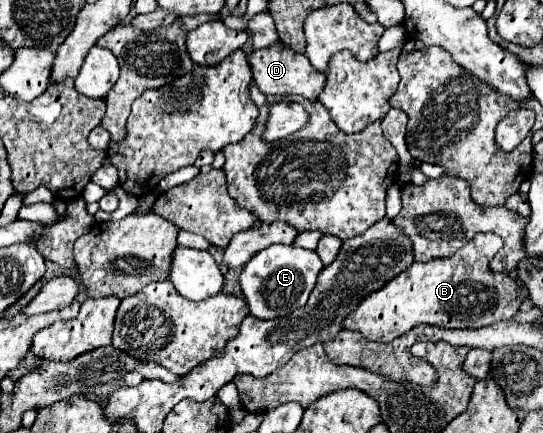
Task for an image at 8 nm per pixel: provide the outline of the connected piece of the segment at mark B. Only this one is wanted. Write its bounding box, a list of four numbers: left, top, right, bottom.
[343,233,525,343]

